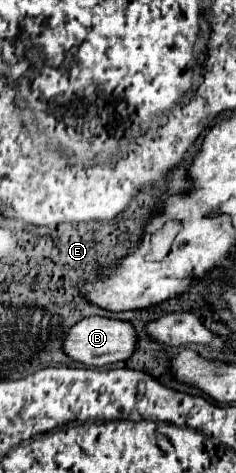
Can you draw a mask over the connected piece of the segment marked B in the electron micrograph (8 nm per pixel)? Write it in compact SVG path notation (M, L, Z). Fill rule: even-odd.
M89 316L83 318L69 330L63 350L77 362L83 362L87 366L107 366L115 364L119 360L129 360L137 346L137 330L127 320L107 318L107 316Z

